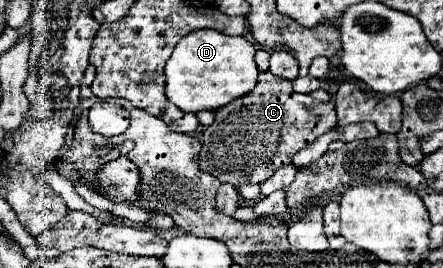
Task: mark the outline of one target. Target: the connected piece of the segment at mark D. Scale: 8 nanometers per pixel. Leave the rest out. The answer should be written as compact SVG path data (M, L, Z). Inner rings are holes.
M200 29L188 33L176 45L166 63L166 95L186 113L216 111L230 101L248 95L258 81L258 67L254 63L254 45L246 37L228 37L214 29Z

